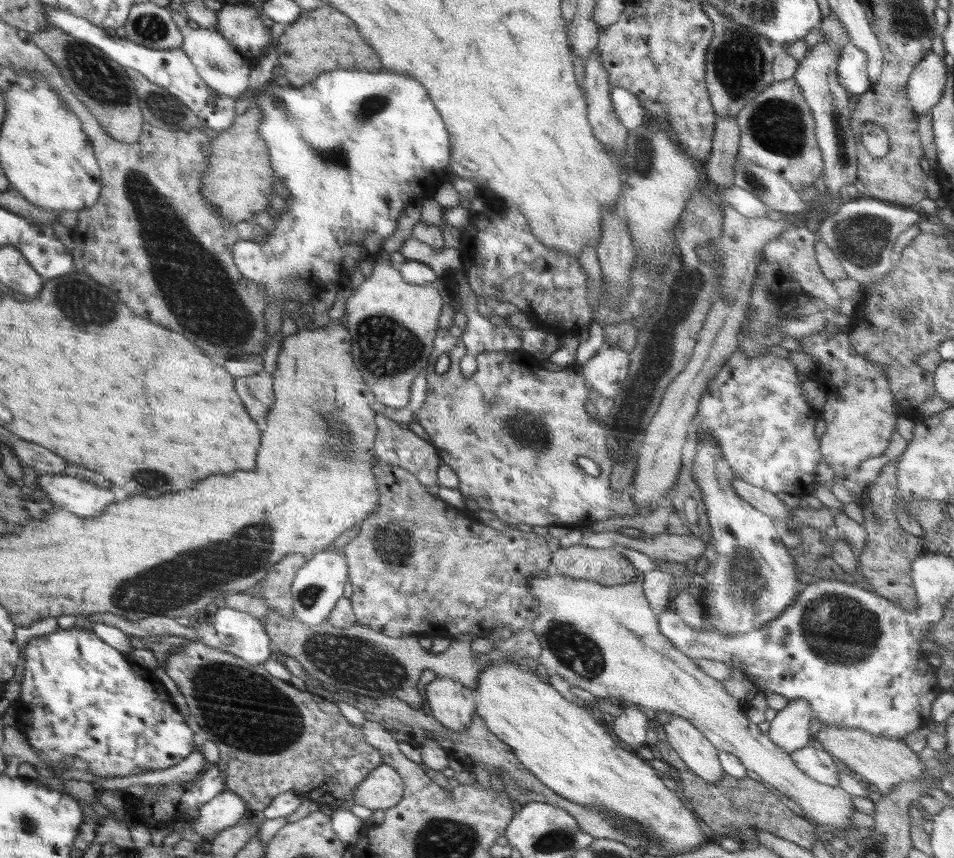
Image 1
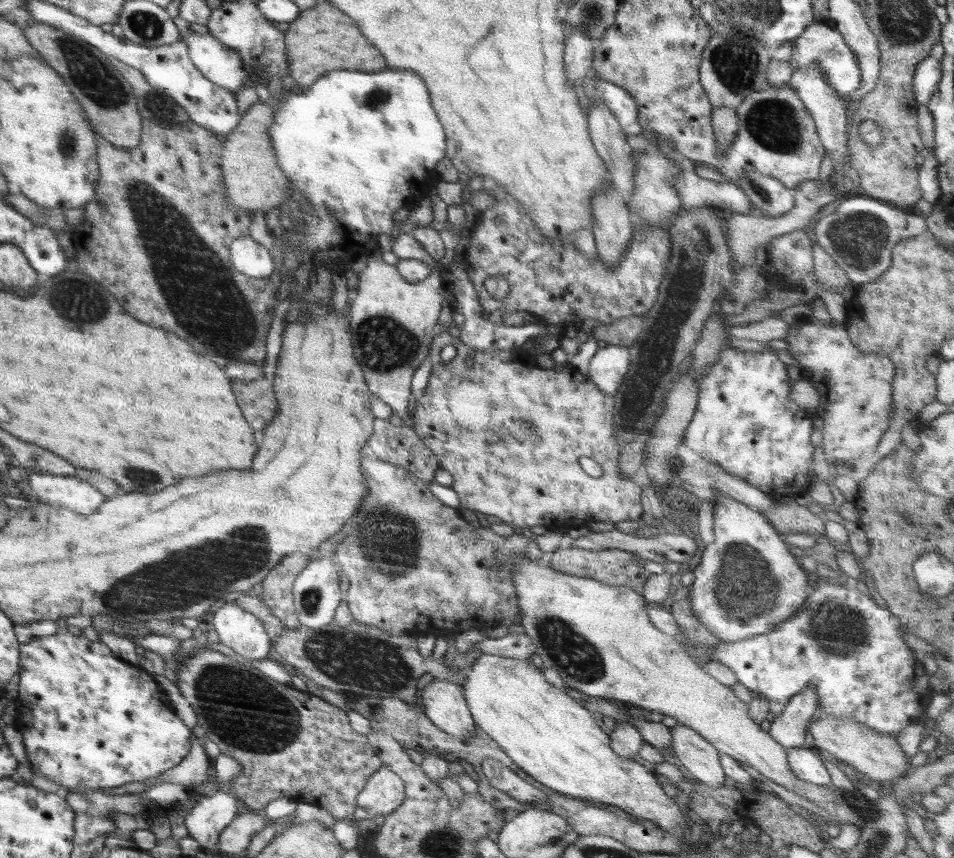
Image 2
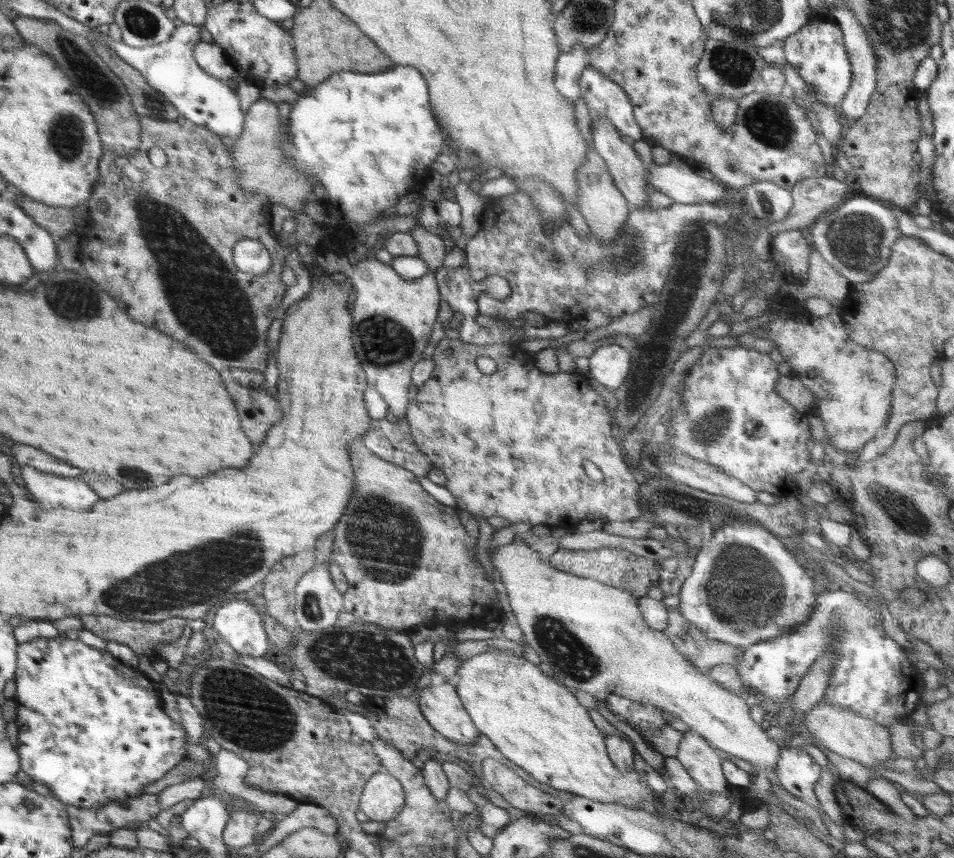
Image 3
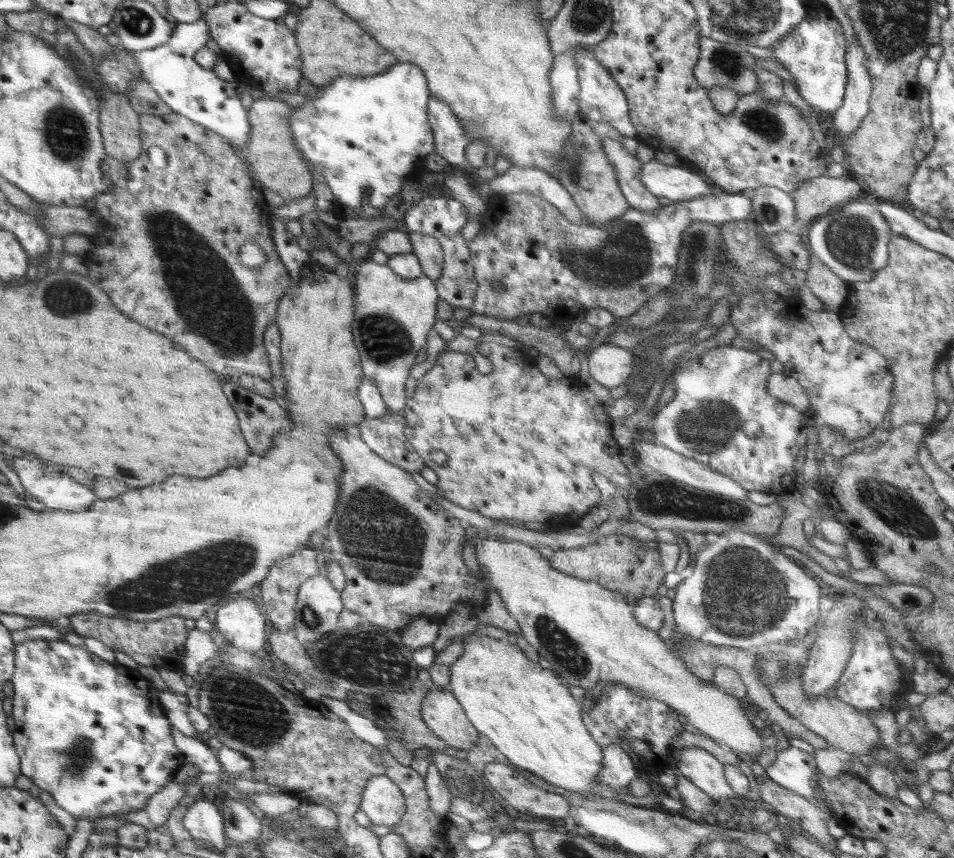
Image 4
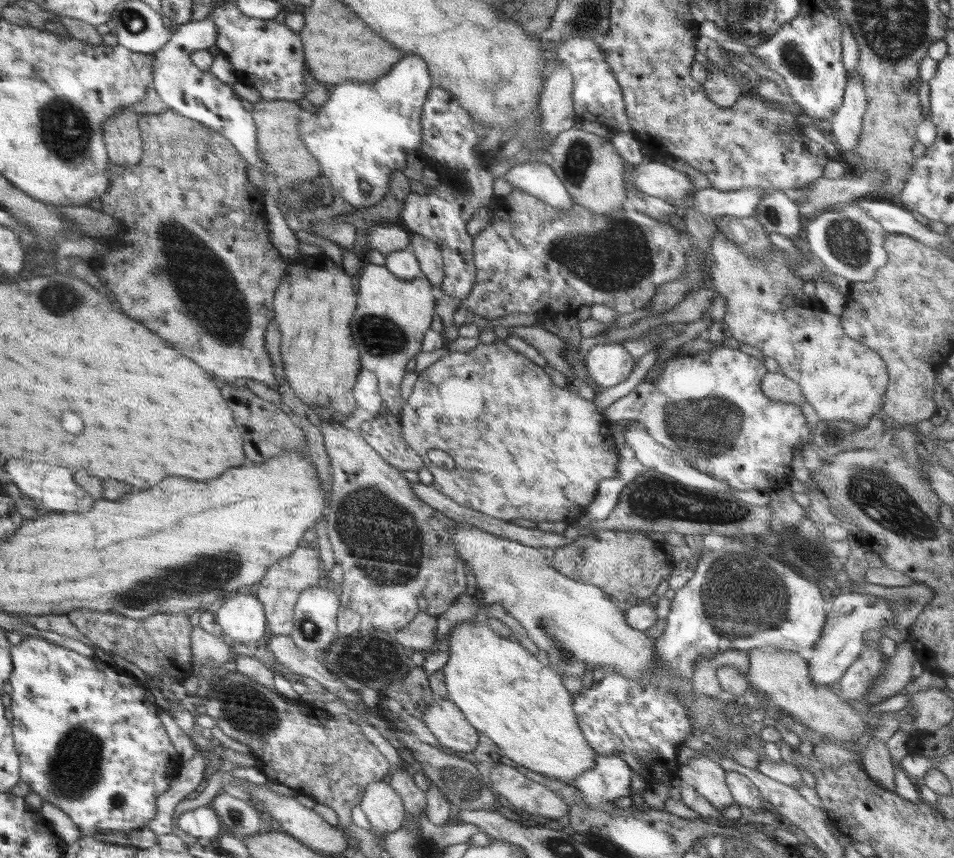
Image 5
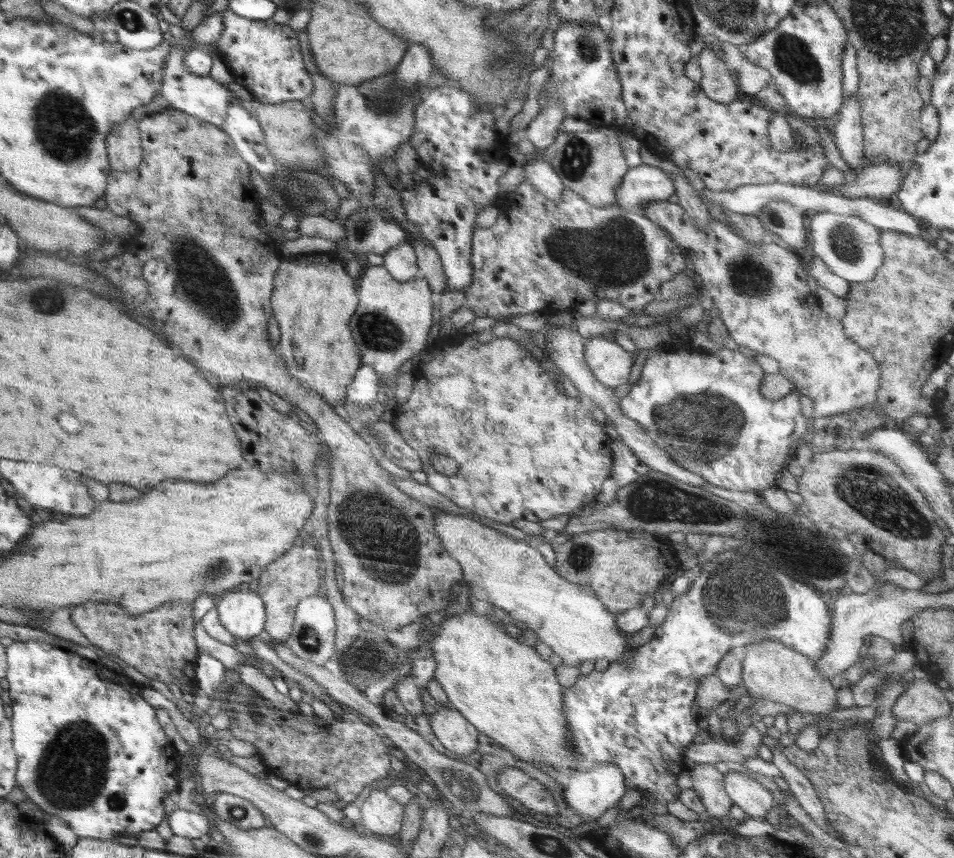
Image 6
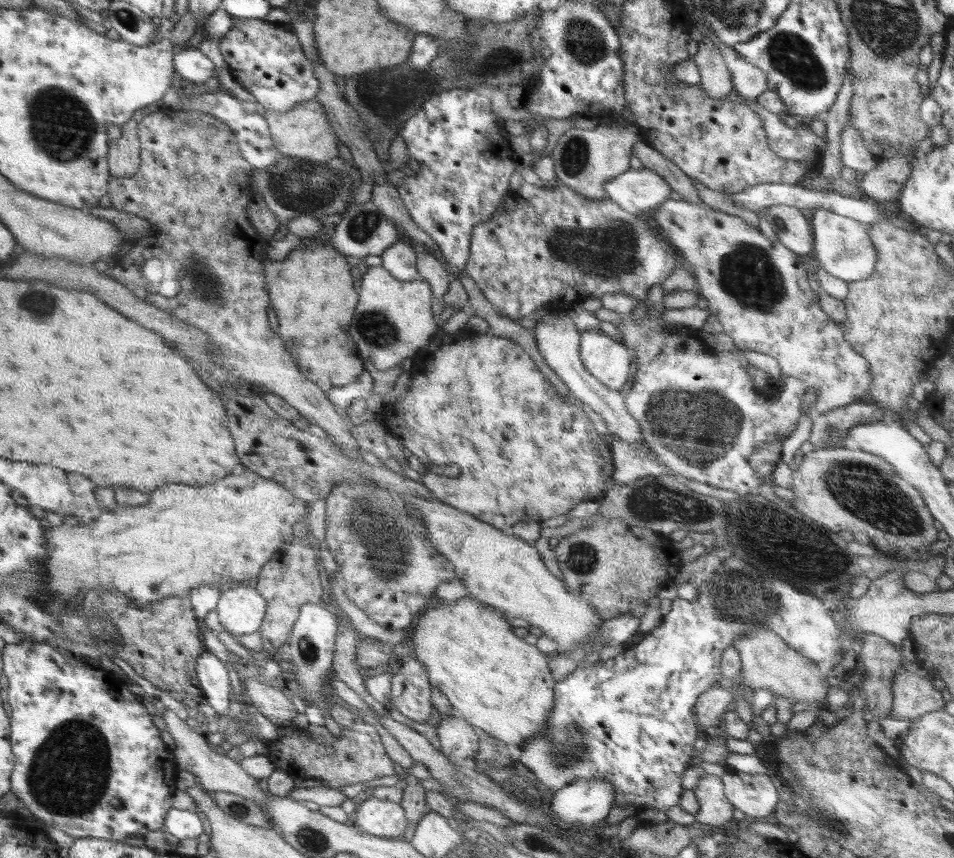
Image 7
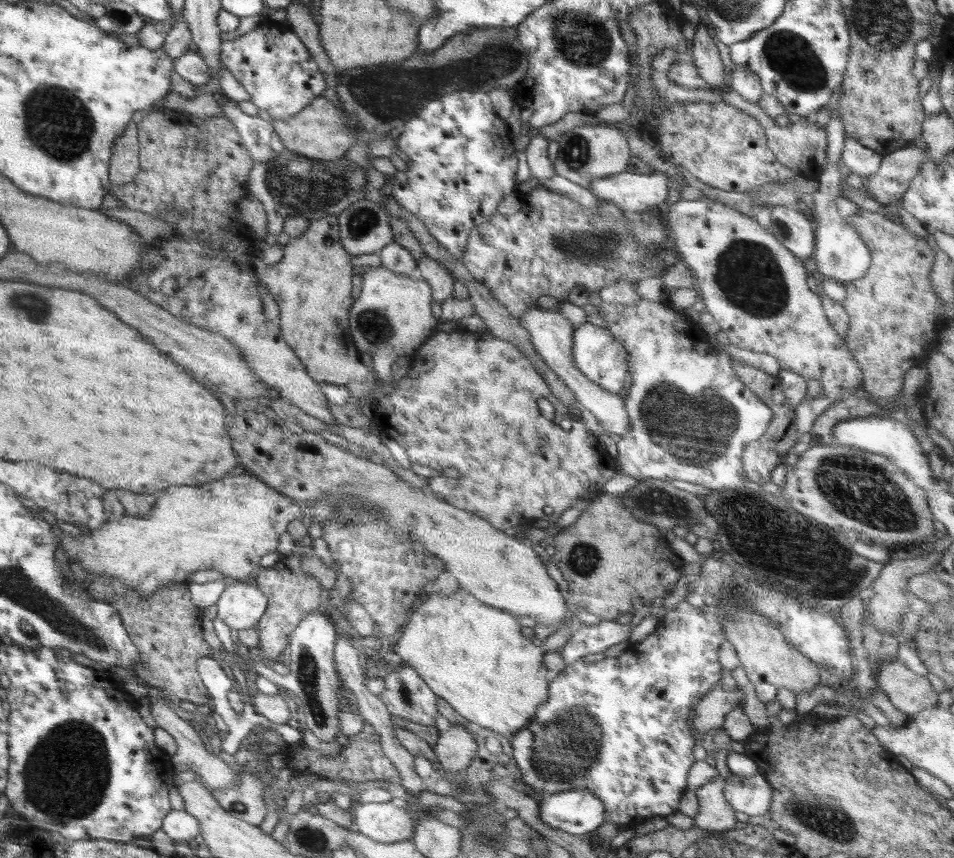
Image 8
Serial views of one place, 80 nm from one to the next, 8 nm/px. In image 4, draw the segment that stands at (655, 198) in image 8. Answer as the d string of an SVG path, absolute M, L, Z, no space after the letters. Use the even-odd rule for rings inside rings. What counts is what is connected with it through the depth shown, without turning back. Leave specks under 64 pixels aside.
M657 159L642 165L640 178L648 192L664 196L672 202L692 200L711 193L706 181L692 171L679 166L666 166Z

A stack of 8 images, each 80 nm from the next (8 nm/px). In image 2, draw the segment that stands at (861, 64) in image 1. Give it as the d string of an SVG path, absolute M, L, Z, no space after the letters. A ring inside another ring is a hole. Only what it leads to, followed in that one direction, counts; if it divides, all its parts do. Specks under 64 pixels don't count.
M813 23L806 27L800 38L796 38L796 40L792 40L791 42L791 62L794 64L795 69L806 69L810 65L818 65L821 72L823 72L826 83L840 97L850 95L862 84L858 57L850 50L850 46L844 43L844 38L838 30L835 30L835 27L831 23Z

